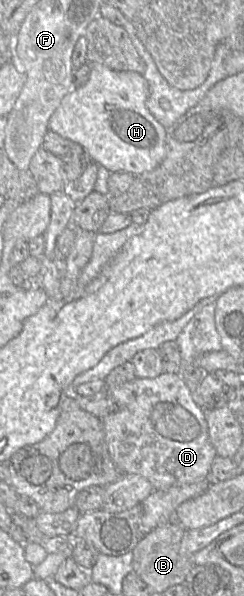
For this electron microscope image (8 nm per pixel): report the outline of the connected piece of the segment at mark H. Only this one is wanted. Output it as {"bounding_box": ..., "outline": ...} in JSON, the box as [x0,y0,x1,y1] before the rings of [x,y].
{"bounding_box":[49,63,166,175],"outline":[[[100,63],[87,64],[91,68],[89,80],[64,96],[50,117],[49,130],[82,145],[93,162],[112,173],[139,175],[155,169],[166,155],[166,128],[147,108],[148,81],[135,71],[116,71]]]}

